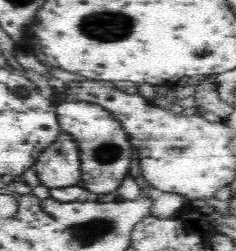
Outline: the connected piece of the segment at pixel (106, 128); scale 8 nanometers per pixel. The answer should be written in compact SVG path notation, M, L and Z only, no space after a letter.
M62 102L56 114L62 126L61 132L72 135L78 144L82 169L80 186L88 192L98 194L114 192L129 174L133 157L134 149L126 129L106 108L100 108L98 104L90 102Z

